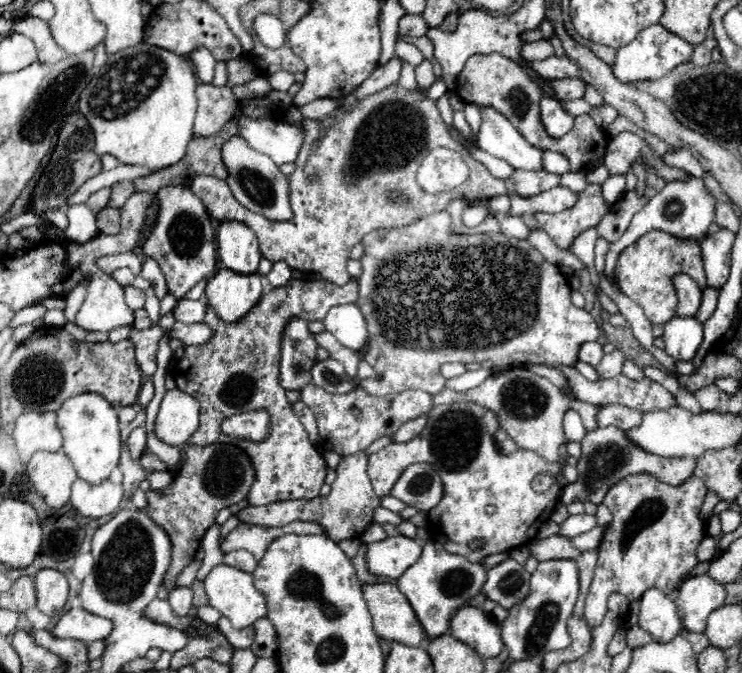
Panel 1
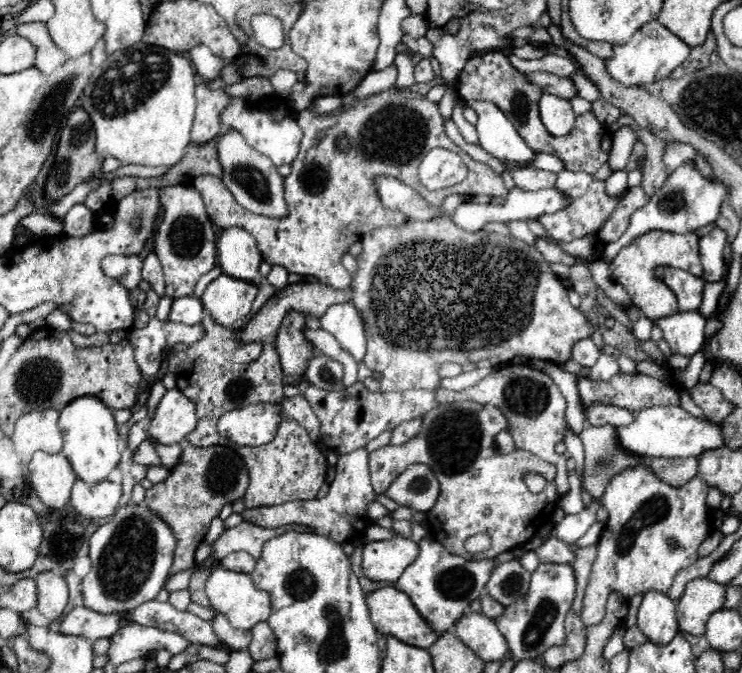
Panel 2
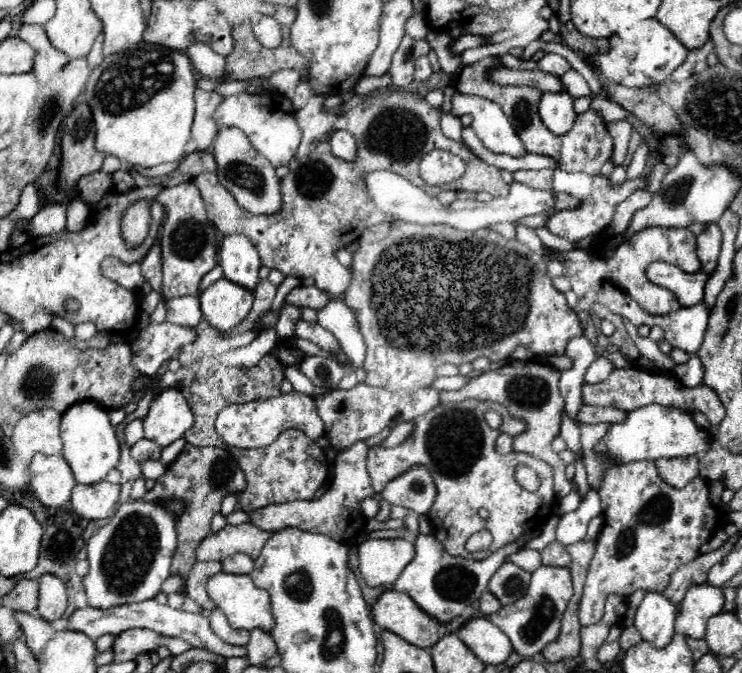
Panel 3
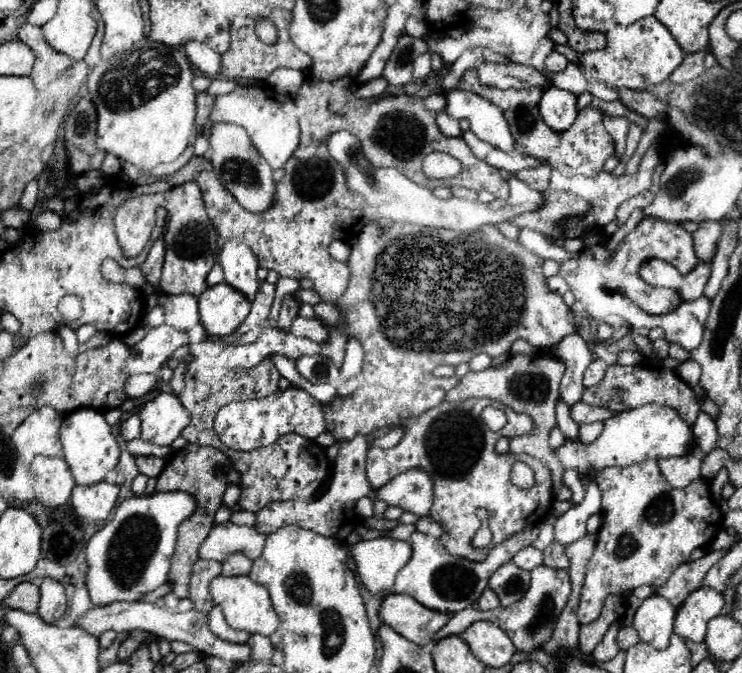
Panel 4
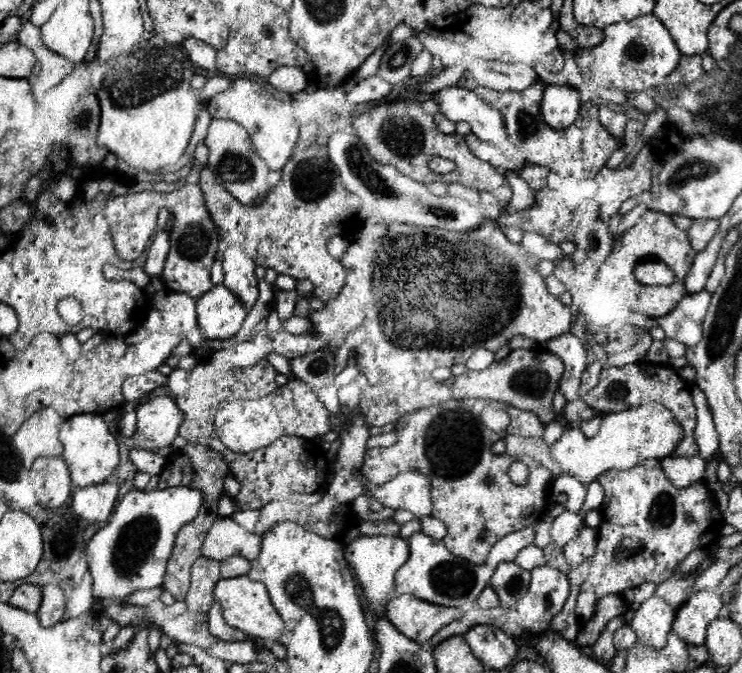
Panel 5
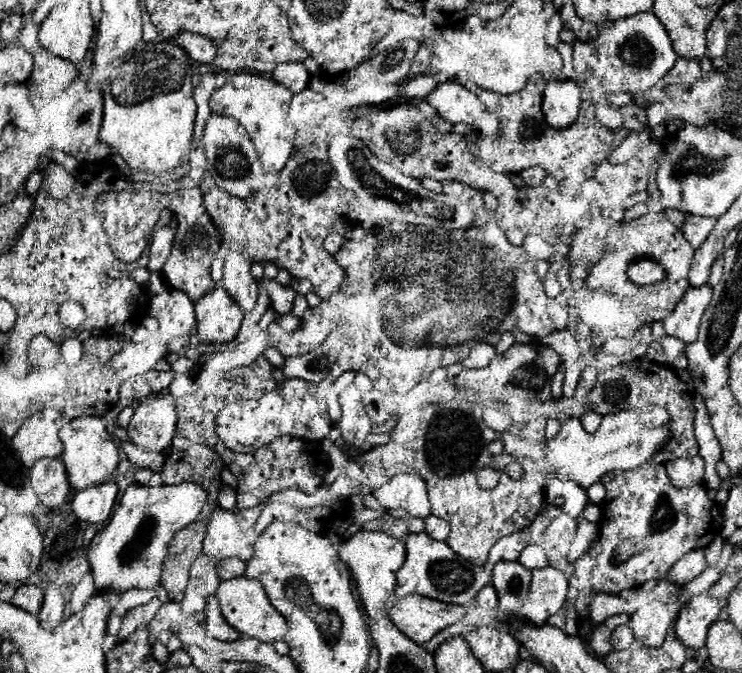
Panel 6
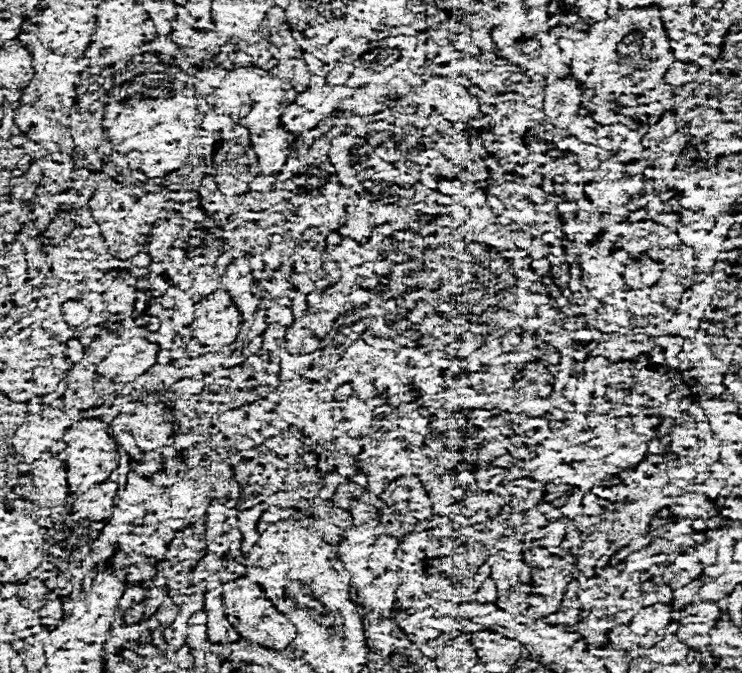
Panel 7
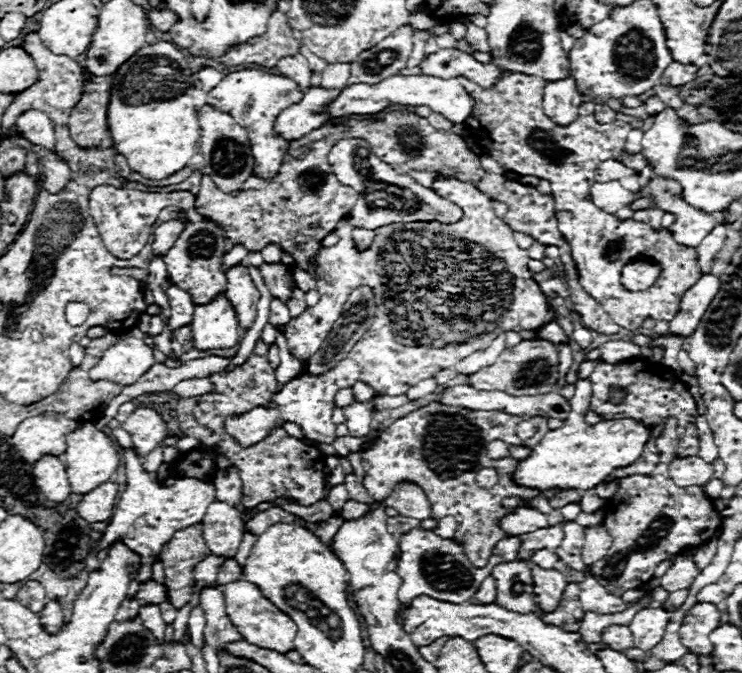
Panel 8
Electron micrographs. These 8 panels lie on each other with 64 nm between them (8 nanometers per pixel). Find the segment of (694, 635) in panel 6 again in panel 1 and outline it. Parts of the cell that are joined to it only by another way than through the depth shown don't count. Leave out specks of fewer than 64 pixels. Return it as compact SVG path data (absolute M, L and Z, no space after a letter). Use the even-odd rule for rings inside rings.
M710 576L688 578L678 590L678 614L688 632L704 632L710 612L724 606L726 590Z

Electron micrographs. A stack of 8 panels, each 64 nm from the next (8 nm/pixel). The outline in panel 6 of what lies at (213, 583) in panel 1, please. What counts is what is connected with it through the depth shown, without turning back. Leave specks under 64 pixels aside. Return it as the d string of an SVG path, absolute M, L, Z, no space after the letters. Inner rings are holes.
M246 576L222 580L216 590L216 596L220 600L220 608L222 608L226 622L230 626L234 626L242 636L258 638L262 642L274 642L274 640L282 640L286 636L288 624L282 618L282 614L276 612L276 608L270 604L264 586L258 580L248 580Z

